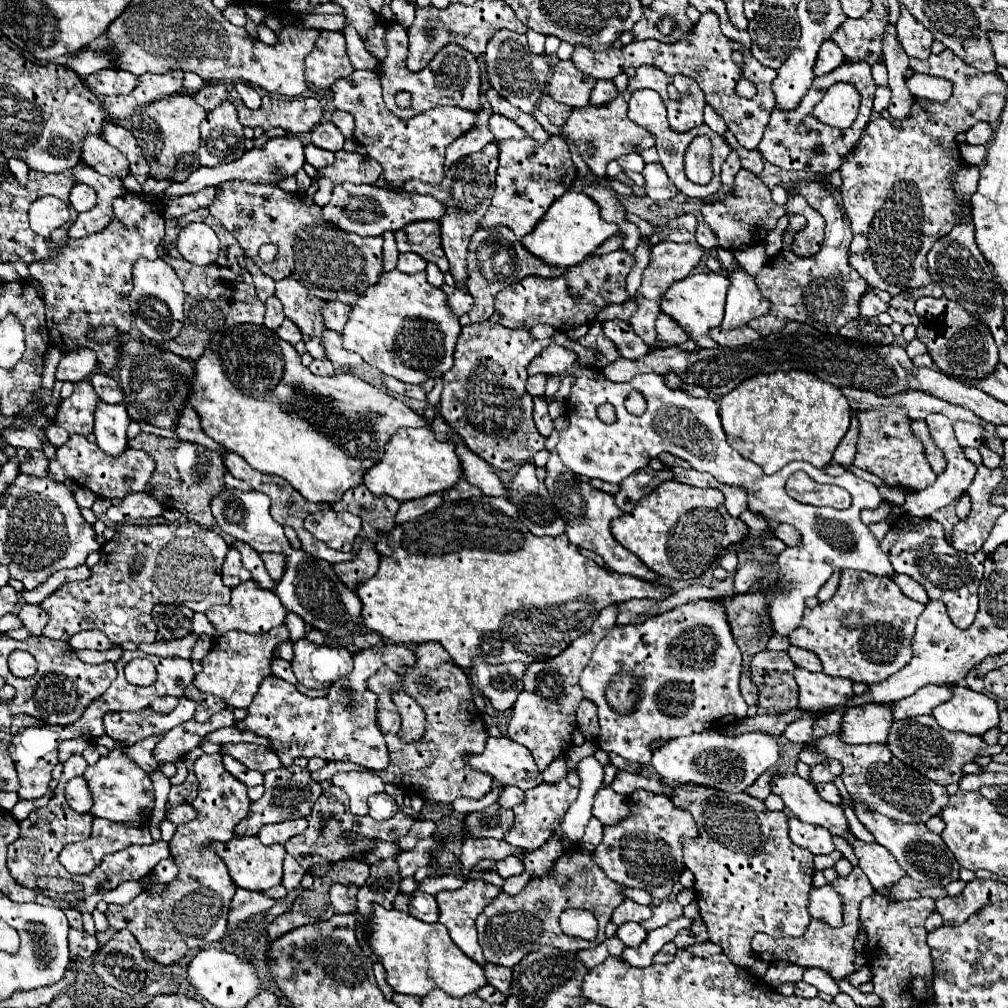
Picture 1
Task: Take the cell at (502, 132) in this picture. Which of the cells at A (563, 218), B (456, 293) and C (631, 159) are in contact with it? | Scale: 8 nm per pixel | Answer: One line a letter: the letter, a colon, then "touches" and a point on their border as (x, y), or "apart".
A: apart
B: apart
C: apart

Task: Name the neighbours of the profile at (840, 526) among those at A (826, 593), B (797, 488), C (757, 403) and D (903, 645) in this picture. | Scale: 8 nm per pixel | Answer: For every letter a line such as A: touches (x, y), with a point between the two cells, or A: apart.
A: touches (827, 580)
B: touches (791, 495)
C: touches (751, 459)
D: touches (859, 570)

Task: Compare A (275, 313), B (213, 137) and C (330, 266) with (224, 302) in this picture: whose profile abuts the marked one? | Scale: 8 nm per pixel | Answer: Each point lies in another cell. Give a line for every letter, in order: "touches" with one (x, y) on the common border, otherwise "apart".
A: touches (264, 312)
B: apart
C: touches (229, 232)

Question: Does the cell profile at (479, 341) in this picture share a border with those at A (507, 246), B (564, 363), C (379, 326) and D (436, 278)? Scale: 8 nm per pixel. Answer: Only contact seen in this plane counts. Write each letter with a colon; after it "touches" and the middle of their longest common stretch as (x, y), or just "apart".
A: touches (480, 320)
B: touches (535, 357)
C: touches (453, 352)
D: apart

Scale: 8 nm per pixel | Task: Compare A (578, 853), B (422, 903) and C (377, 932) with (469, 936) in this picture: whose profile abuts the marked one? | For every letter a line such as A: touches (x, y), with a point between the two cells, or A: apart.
A: touches (476, 926)
B: touches (438, 908)
C: touches (457, 945)

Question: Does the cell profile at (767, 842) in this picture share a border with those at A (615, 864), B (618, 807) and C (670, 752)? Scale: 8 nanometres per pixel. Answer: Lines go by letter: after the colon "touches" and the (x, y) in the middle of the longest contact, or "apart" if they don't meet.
A: touches (684, 835)
B: apart
C: touches (708, 786)

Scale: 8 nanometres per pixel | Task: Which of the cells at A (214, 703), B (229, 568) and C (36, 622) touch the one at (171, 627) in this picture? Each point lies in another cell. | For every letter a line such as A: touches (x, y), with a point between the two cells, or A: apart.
A: apart
B: apart
C: apart

